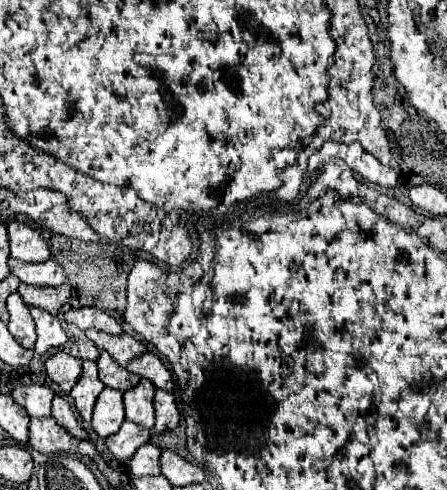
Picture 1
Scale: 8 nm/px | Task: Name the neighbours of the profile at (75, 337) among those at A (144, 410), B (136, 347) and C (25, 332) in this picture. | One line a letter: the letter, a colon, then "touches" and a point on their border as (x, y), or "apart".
A: apart
B: touches (91, 341)
C: apart

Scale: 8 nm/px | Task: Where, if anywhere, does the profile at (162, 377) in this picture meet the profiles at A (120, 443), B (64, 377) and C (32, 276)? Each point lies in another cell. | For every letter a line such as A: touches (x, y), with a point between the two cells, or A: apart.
A: apart
B: apart
C: apart

